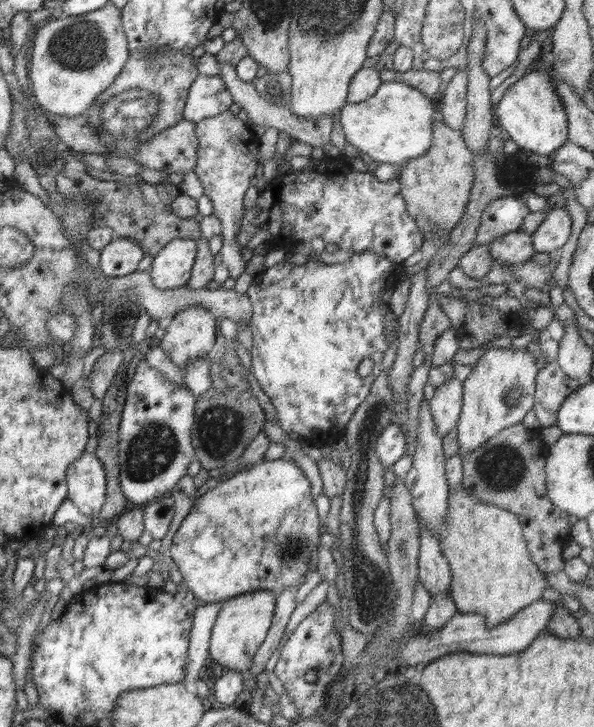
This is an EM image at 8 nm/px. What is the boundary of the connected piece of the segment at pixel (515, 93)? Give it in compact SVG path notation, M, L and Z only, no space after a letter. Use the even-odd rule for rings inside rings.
M528 70L514 82L494 112L496 128L506 130L510 139L521 149L531 150L542 156L551 156L554 151L569 141L569 125L561 100L554 90L550 75L538 70Z

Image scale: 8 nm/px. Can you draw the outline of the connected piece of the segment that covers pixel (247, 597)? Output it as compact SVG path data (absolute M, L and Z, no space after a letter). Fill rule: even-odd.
M270 591L247 592L224 601L220 606L220 613L212 627L209 642L210 661L220 664L228 670L242 671L244 686L250 692L258 689L257 680L250 674L250 664L254 655L264 642L271 622L275 616L276 596Z

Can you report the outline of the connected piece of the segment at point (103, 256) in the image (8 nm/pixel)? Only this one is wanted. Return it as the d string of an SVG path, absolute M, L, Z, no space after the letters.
M114 236L112 240L100 251L101 272L107 277L123 277L138 270L138 263L144 258L142 247L128 237Z

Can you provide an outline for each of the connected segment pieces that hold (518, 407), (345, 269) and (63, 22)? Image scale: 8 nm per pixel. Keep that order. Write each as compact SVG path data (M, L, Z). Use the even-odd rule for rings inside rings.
M510 346L504 348L504 350L500 350L500 348L486 349L476 361L476 364L471 366L470 374L463 381L461 415L458 424L455 426L460 443L458 452L460 458L481 447L482 443L498 435L503 428L522 423L525 414L533 408L535 403L535 378L539 371L535 363L535 358L527 349L518 350L518 348Z
M366 251L356 252L348 261L332 265L322 262L293 265L283 260L254 276L246 292L253 306L249 320L254 336L252 372L275 406L284 432L318 448L335 445L344 438L348 421L383 370L382 358L389 348L384 315L390 311L389 300L400 274L398 263L377 252ZM364 358L374 361L372 373L366 377L356 373Z
M108 1L102 5L102 8L79 15L66 17L57 14L38 26L30 43L30 70L27 70L31 101L37 107L64 118L91 113L98 96L114 84L130 58L121 15L122 10L118 9L112 1Z

